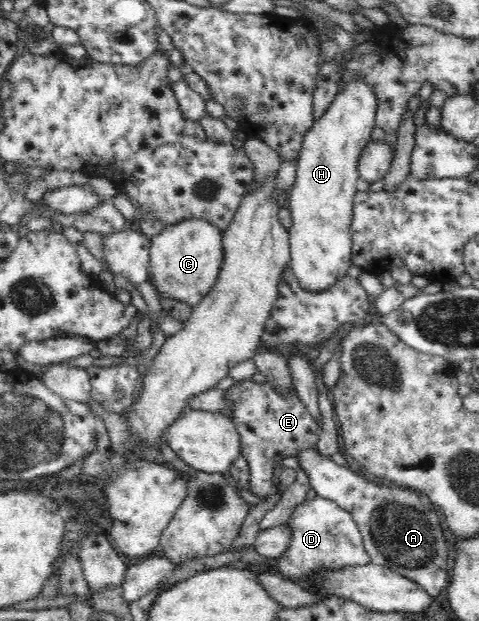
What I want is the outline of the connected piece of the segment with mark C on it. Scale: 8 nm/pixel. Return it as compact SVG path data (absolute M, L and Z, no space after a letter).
M184 219L180 223L166 225L158 235L150 237L149 279L156 285L159 297L172 298L178 302L191 305L200 303L204 296L214 287L223 260L222 229L203 219Z

